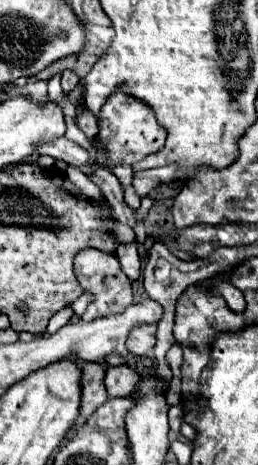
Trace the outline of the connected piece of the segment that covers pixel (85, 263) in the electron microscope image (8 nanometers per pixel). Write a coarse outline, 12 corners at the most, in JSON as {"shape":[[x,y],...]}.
{"shape":[[84,248],[74,274],[94,300],[84,322],[132,304],[128,276],[112,254]]}

